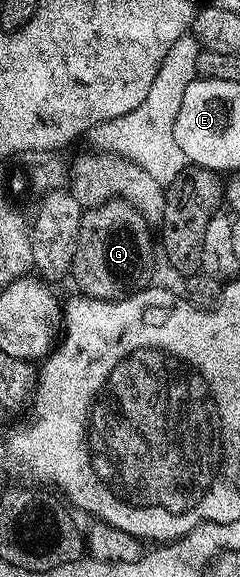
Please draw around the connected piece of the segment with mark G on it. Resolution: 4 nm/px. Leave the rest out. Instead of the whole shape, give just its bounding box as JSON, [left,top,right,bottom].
[70,196,156,302]

